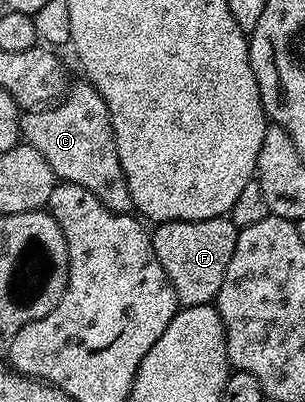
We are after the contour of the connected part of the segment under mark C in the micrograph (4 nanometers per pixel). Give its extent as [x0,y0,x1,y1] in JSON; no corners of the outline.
[21,81,135,214]

